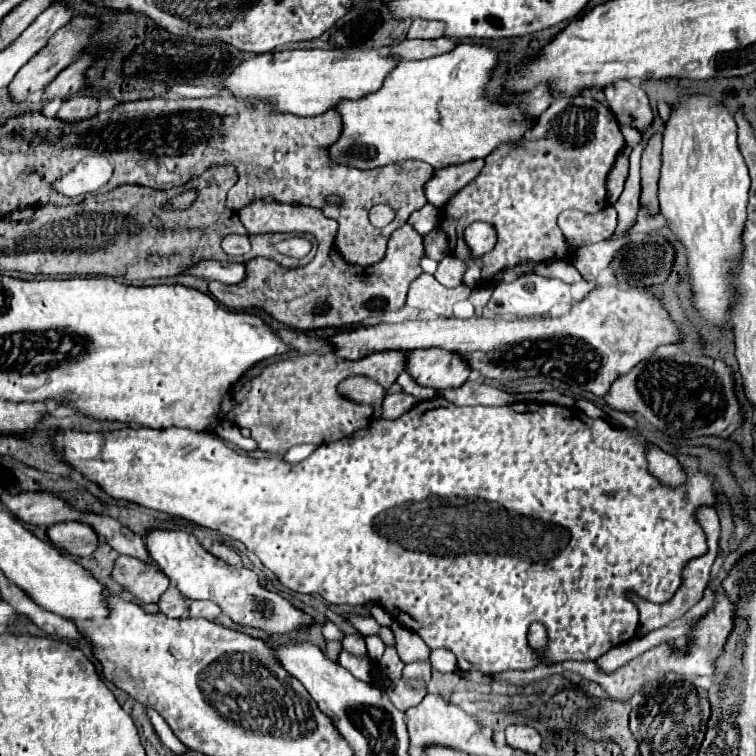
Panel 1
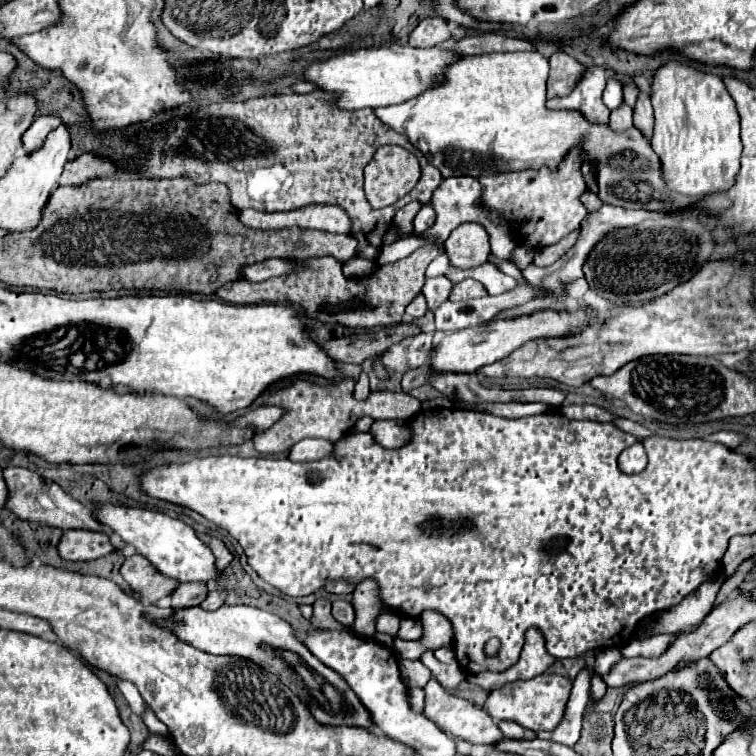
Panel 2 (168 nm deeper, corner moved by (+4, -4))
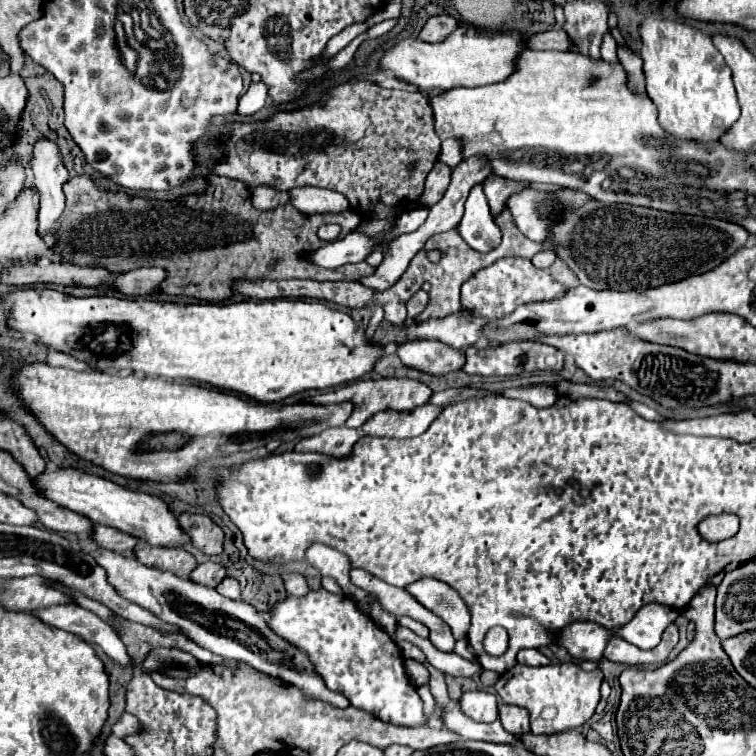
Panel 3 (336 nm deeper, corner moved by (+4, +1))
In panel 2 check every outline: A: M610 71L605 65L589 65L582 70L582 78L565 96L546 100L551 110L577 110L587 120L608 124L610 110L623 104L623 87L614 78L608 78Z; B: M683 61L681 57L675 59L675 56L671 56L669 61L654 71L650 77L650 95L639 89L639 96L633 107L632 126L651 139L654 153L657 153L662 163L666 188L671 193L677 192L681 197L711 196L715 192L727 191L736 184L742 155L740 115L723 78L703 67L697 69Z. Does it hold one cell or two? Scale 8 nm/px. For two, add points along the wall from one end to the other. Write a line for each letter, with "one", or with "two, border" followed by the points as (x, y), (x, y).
A: two, border (608, 78), (601, 93), (601, 99), (610, 109)
B: two, border (650, 95), (649, 101), (653, 112), (651, 138)

